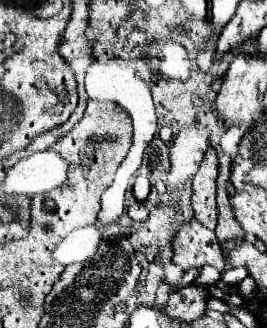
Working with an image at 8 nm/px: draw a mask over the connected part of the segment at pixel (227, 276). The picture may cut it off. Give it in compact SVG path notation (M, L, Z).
M238 267L228 269L221 273L220 281L226 282L231 285L235 285L241 282L245 277L248 276L248 271L245 267Z

